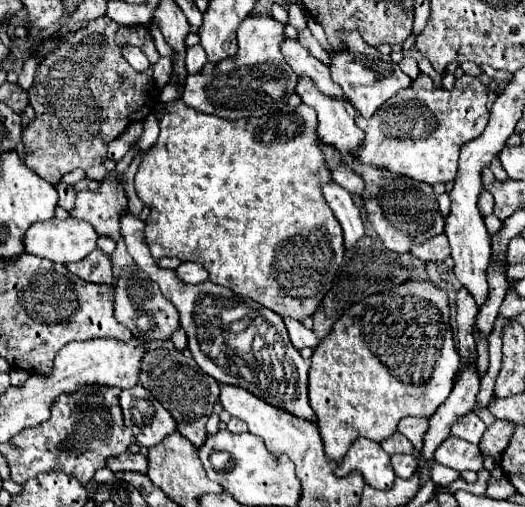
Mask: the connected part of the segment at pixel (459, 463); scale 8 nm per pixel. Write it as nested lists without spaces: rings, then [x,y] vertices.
[[[449,436],[437,450],[435,450],[435,462],[443,464],[447,468],[453,468],[457,472],[463,470],[483,470],[483,456],[479,452],[479,446],[465,442],[461,438]]]

